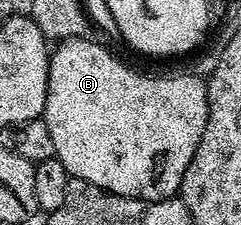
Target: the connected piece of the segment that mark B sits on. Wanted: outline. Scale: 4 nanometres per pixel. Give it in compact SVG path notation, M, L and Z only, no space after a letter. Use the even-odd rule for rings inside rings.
M90 38L65 39L55 48L58 49L50 52L44 119L48 130L52 133L55 157L63 163L67 175L75 180L92 182L92 186L100 186L112 194L124 194L143 202L166 200L175 195L181 189L184 170L188 170L188 162L192 162L192 154L196 154L196 146L200 146L200 138L208 122L207 81L203 77L201 80L198 76L141 76L140 73L133 72L128 65L121 64L108 49L93 44Z

